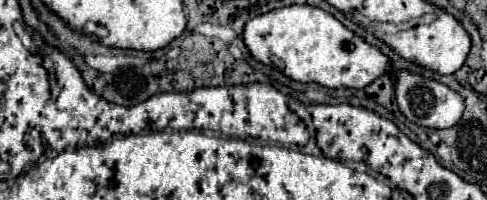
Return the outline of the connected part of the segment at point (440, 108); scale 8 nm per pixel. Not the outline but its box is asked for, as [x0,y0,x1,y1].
[396,71,464,129]

